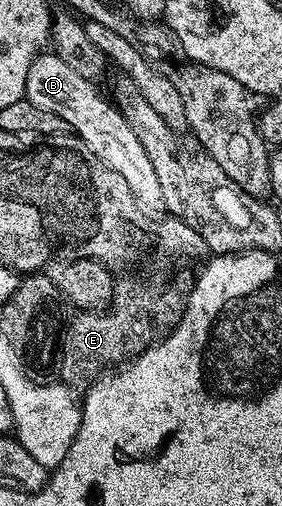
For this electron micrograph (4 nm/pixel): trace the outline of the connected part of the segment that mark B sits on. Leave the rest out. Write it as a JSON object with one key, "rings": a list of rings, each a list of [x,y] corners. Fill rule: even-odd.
{"rings":[[[44,51],[35,58],[35,62],[27,72],[26,100],[31,101],[44,111],[53,111],[64,126],[76,137],[80,137],[100,159],[106,161],[107,166],[125,183],[129,183],[129,191],[133,191],[133,199],[148,214],[155,215],[163,209],[161,199],[161,185],[157,183],[157,175],[153,171],[153,165],[149,163],[149,157],[145,155],[145,149],[141,147],[141,141],[137,135],[133,135],[133,129],[123,119],[123,112],[118,104],[106,101],[98,93],[96,82],[87,81],[69,63],[65,63],[54,51]]]}

